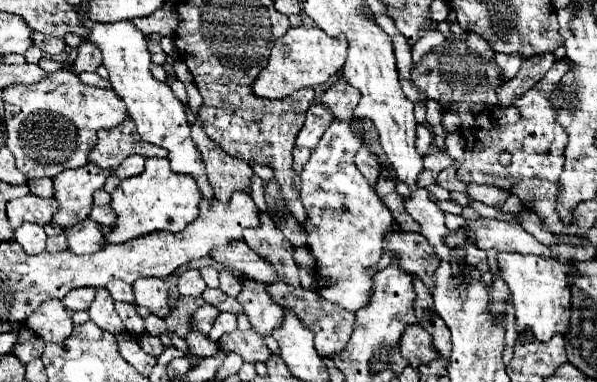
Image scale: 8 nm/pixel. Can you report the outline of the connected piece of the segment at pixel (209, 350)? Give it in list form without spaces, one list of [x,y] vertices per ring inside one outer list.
[[[190,327],[186,335],[186,343],[188,343],[190,353],[200,355],[200,357],[210,357],[218,351],[218,343],[212,341],[208,335],[202,335],[202,331],[198,331],[196,327]]]

